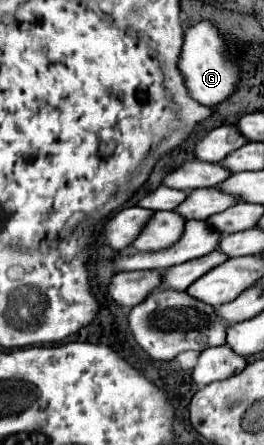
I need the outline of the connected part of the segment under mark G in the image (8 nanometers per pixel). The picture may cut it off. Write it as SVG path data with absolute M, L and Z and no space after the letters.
M201 21L185 29L185 39L183 39L183 49L177 61L177 69L181 71L185 79L185 87L189 95L207 107L225 101L233 93L233 85L237 85L239 81L237 63L229 59L221 33L209 21Z

